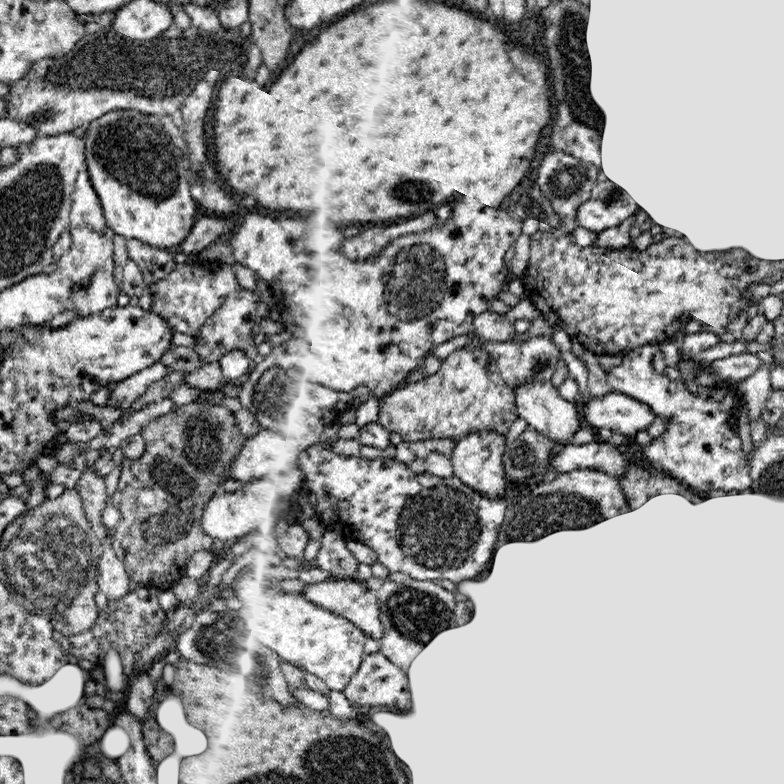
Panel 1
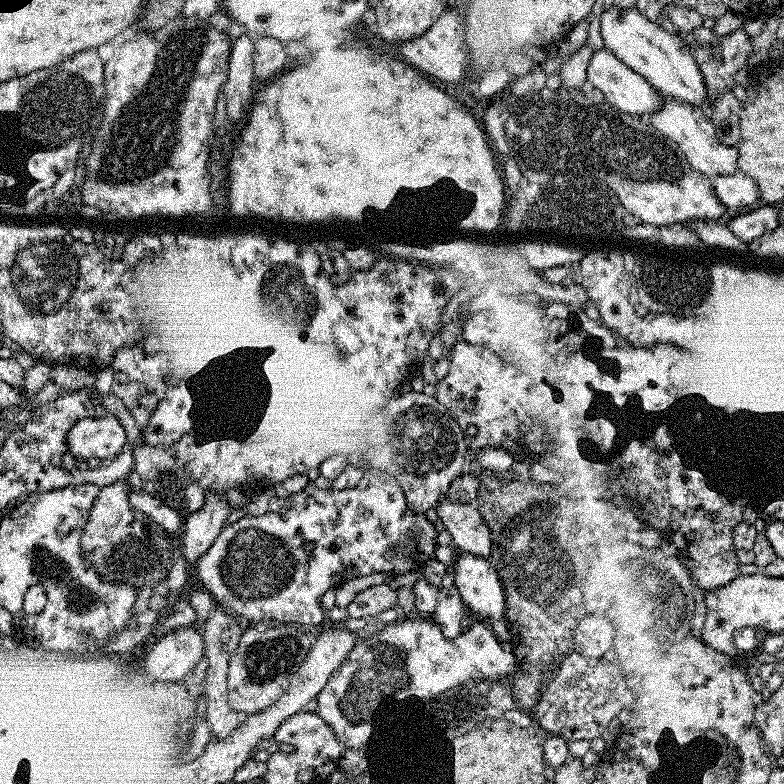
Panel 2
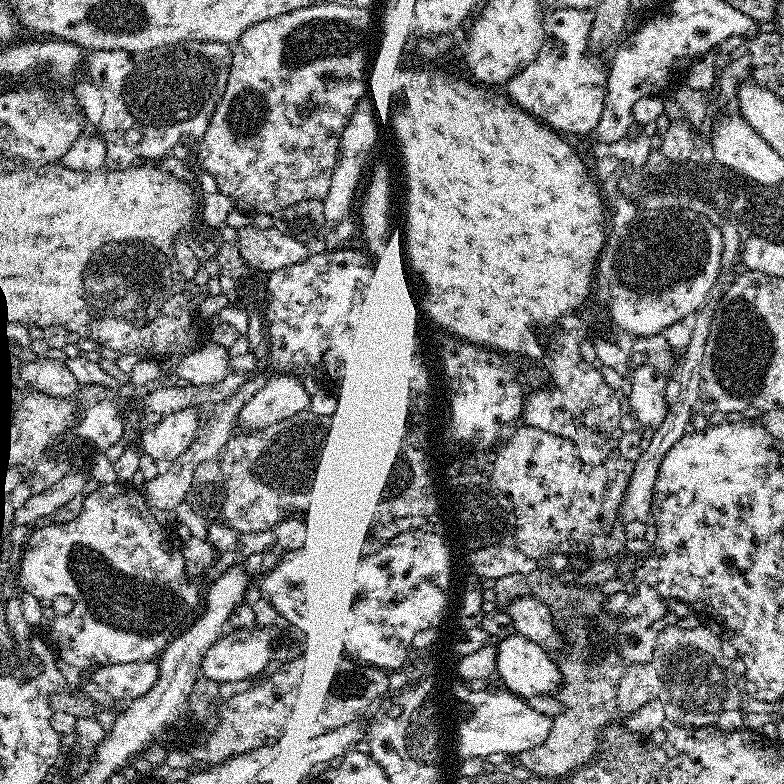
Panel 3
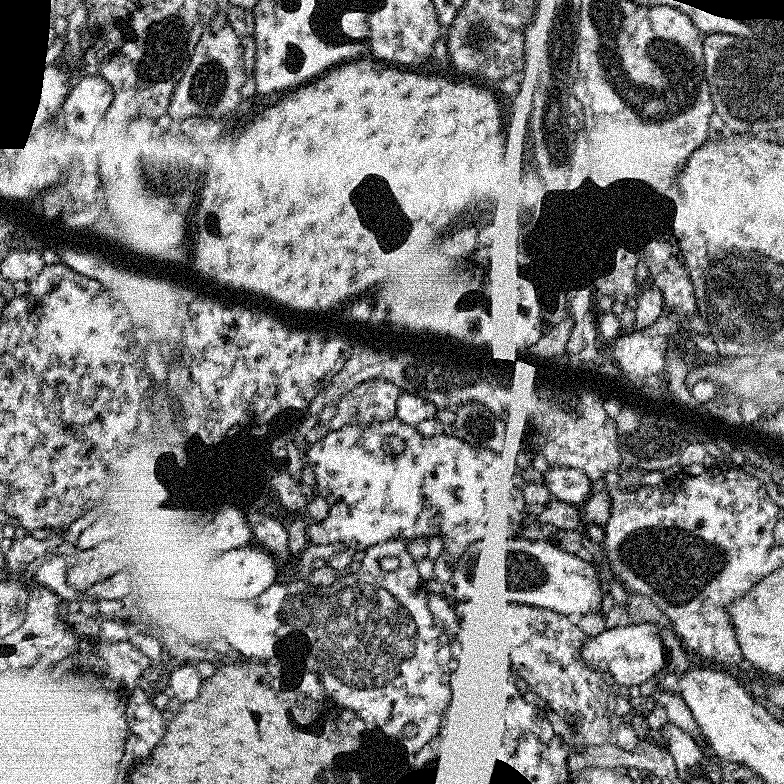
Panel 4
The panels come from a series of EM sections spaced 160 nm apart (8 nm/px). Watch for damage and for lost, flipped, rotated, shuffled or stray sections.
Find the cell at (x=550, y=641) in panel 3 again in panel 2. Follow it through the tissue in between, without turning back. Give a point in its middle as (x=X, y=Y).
(x=469, y=529)

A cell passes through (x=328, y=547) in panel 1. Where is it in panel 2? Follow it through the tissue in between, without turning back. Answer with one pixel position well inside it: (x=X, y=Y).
(x=375, y=600)

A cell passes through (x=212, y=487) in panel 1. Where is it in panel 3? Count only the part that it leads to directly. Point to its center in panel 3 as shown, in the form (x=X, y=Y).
(x=590, y=660)

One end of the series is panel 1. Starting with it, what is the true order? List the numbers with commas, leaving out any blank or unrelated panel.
1, 2, 3, 4

